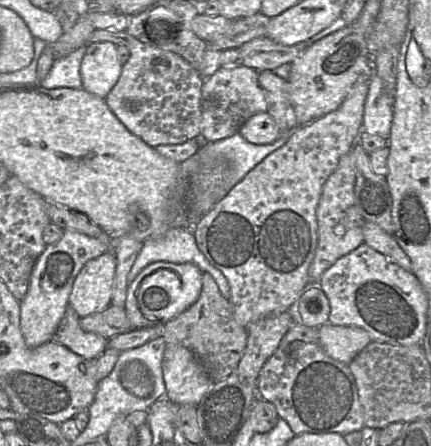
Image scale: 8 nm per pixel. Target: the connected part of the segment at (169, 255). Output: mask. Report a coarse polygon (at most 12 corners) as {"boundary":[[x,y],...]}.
{"boundary":[[190,227],[147,239],[129,284],[158,261],[197,265],[229,299],[226,277],[200,251]]}

